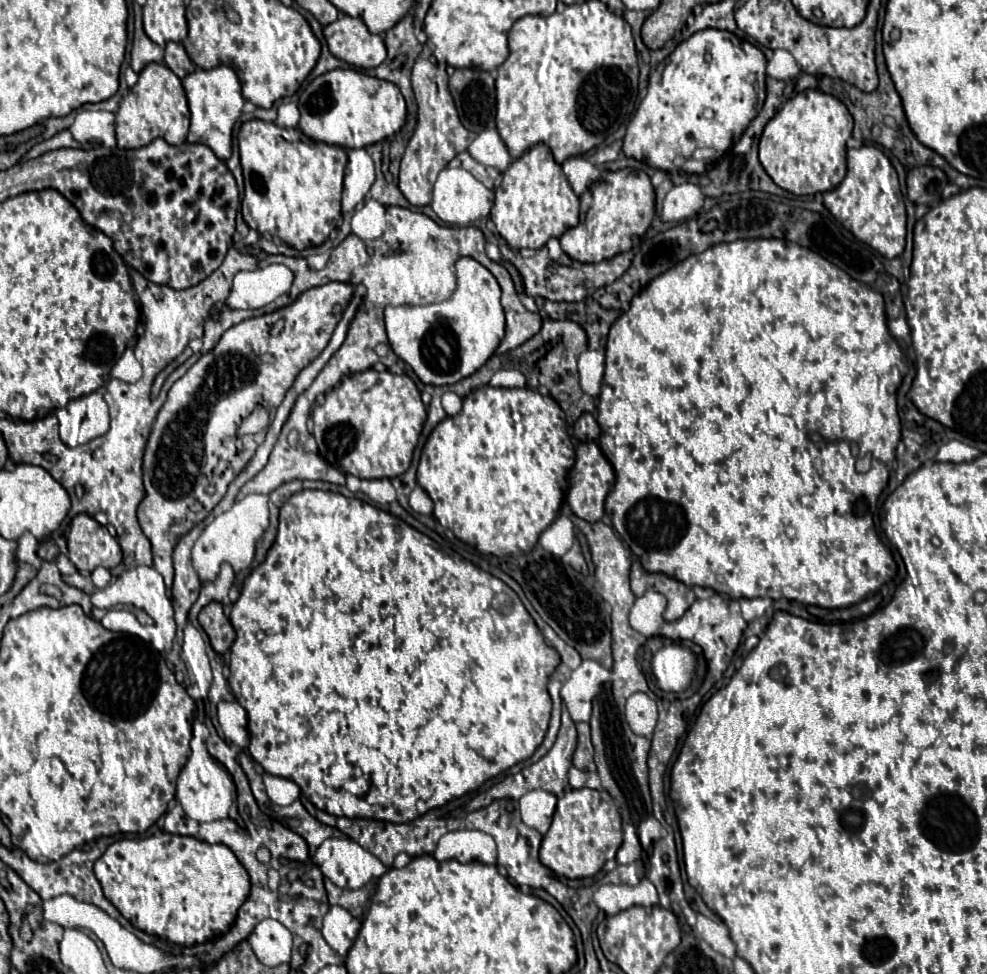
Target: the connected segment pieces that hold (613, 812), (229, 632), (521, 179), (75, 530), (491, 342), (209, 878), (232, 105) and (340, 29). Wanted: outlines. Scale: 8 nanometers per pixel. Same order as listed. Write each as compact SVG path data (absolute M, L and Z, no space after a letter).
M568 790L562 798L558 798L552 826L542 838L540 862L556 876L588 878L600 872L606 860L615 858L622 837L620 814L614 802L604 800L598 790Z
M210 602L208 606L204 606L204 610L198 616L200 626L204 628L204 632L210 638L210 646L214 648L216 654L226 654L232 646L232 642L236 640L236 632L230 624L230 620L226 618L222 606L218 602Z
M536 144L502 174L502 184L496 188L490 218L510 248L538 250L550 238L560 238L568 228L574 228L578 224L578 210L578 196L564 178L550 148Z
M78 514L68 534L68 558L80 572L92 572L98 566L112 570L122 562L122 548L106 526L88 514Z
M472 258L456 262L456 290L444 302L416 306L388 306L386 332L392 350L412 366L424 384L444 386L474 374L498 348L504 336L500 286L492 274Z
M160 832L148 838L118 840L108 846L108 850L96 860L94 874L102 884L104 896L128 918L136 928L156 934L172 944L192 946L212 938L216 932L228 930L228 922L234 922L238 908L248 898L250 882L248 872L224 844L208 844L190 836Z
M216 66L212 70L196 70L188 74L184 80L184 90L188 96L190 108L190 132L188 142L206 144L214 150L220 160L228 160L232 152L232 128L242 114L244 98L240 90L240 82L236 72L230 66Z
M342 16L324 26L324 38L330 52L356 68L376 68L386 58L382 36L370 34L360 18Z

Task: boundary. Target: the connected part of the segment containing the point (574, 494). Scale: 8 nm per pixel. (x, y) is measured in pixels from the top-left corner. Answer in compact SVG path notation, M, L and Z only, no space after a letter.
M584 442L576 448L576 464L570 470L568 480L570 480L570 488L568 488L566 500L572 508L572 512L588 522L598 522L604 516L604 500L606 500L610 488L614 486L616 476L614 476L612 464L604 458L604 454L596 442Z

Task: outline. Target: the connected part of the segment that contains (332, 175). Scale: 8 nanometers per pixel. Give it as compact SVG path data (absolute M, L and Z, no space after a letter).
M248 120L238 134L240 160L244 170L242 216L260 234L282 238L296 250L320 246L340 222L342 180L346 150L314 142L298 128L280 128L274 122Z

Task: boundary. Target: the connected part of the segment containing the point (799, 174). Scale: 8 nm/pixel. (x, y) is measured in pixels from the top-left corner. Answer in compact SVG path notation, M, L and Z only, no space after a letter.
M804 90L766 124L760 138L760 162L780 188L796 196L832 190L846 174L846 140L852 136L852 124L848 108L838 98Z

